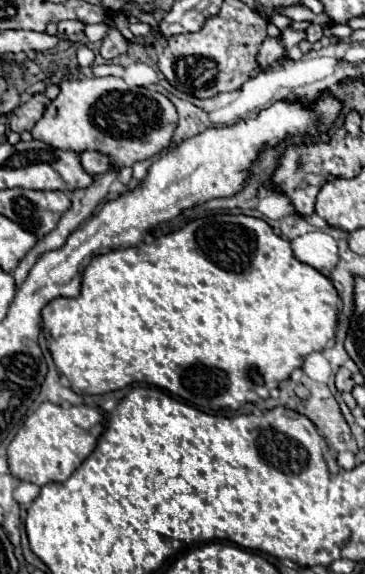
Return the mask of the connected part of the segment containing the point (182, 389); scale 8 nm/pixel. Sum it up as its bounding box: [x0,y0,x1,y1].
[41,214,339,410]

